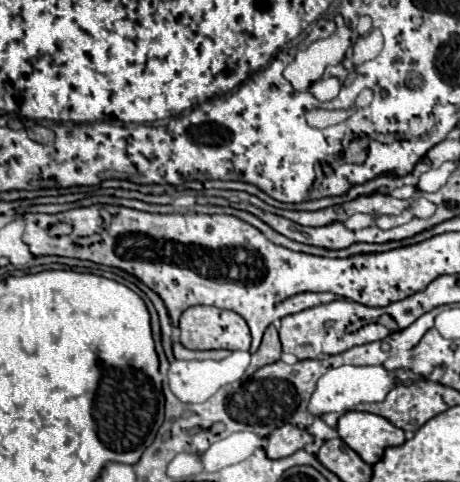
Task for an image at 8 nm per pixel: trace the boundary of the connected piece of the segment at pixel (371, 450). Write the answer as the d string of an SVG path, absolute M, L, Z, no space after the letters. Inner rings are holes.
M346 412L338 420L340 438L370 466L382 460L384 450L402 446L404 432L390 424L386 418L368 412Z

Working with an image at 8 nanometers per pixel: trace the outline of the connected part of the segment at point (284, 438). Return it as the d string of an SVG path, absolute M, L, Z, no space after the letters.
M286 424L282 428L276 428L268 436L264 452L266 452L268 458L278 460L278 458L286 458L286 456L294 454L296 450L304 448L310 442L312 442L312 436L306 430L300 430L300 428L292 426L292 424Z

